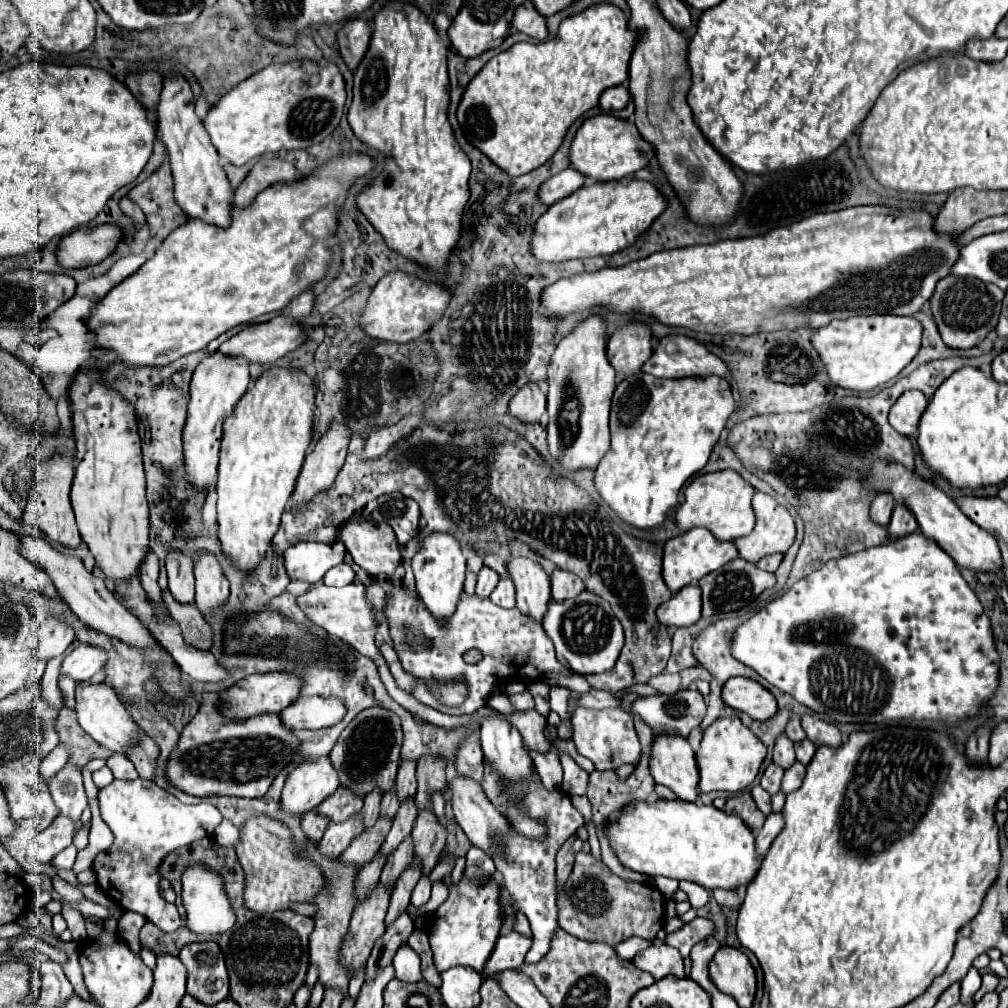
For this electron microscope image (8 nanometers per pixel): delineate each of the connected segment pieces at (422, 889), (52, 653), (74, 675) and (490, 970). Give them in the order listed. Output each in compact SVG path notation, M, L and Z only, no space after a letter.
M421 875L421 879L417 881L417 885L413 889L411 904L421 906L429 901L429 895L431 895L431 879L429 879L429 875Z
M49 615L43 623L39 623L39 659L53 659L67 651L67 647L73 643L75 633L73 627L59 621L55 615Z
M81 643L77 649L73 649L71 655L65 657L61 673L69 675L75 681L85 681L91 679L105 663L107 663L107 653L103 649Z
M509 931L509 933L501 935L497 939L495 951L491 953L491 957L485 965L485 973L493 975L493 973L503 971L503 969L517 969L523 963L531 943L533 943L531 937L521 935L517 931Z

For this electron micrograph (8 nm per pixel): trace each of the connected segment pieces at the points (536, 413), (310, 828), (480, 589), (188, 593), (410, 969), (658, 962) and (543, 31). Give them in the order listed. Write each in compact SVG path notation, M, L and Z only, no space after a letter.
M527 383L521 387L509 403L509 413L523 421L541 421L545 417L545 389L539 383Z
M309 811L309 815L303 815L303 821L301 821L301 827L311 841L319 841L327 825L329 821L325 819L325 815L319 815L319 811Z
M483 565L481 571L479 571L479 579L477 579L477 589L475 591L479 595L483 595L483 597L489 597L491 591L497 587L497 583L499 583L499 575L491 567Z
M169 549L167 555L167 573L169 573L169 591L179 603L195 601L195 577L193 561L181 549Z
M403 945L397 949L397 953L393 957L393 967L397 971L397 979L401 979L401 981L415 983L421 979L419 955L409 945Z
M661 943L661 945L651 945L643 951L639 951L633 959L633 963L651 973L655 979L663 979L667 975L675 975L675 977L685 977L683 971L683 957L677 949Z
M525 1L523 5L517 7L515 15L513 15L513 21L511 21L513 29L533 37L533 39L539 39L543 41L547 37L547 25L545 25L545 17L537 13L537 9L533 7L531 1Z

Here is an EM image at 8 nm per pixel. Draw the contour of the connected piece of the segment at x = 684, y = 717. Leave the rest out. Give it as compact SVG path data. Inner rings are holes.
M683 689L683 691L677 691L675 695L663 693L663 695L639 697L633 703L631 713L641 715L641 719L653 729L653 733L675 733L675 735L687 737L691 733L691 729L701 725L701 721L705 717L705 701L697 689Z

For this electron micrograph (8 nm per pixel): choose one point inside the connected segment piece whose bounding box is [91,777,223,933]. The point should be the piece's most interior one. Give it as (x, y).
(147, 823)

